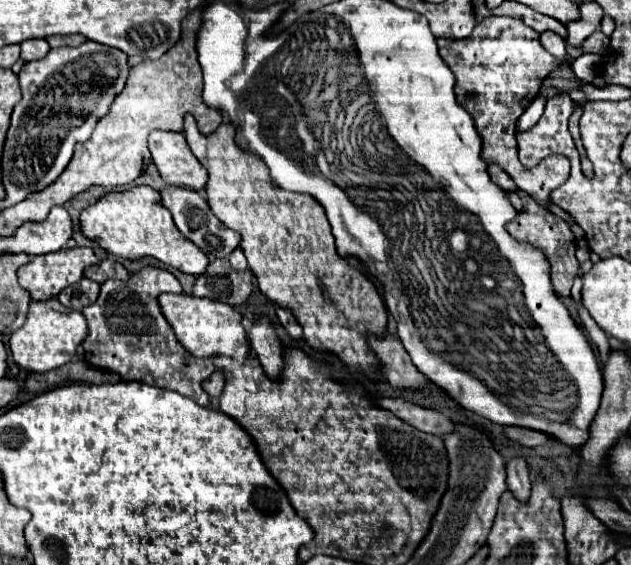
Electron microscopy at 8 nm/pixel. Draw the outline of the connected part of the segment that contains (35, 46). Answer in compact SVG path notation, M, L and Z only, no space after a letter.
M25 41L25 45L21 45L21 59L23 61L37 61L41 57L45 57L49 53L49 43L47 41Z

